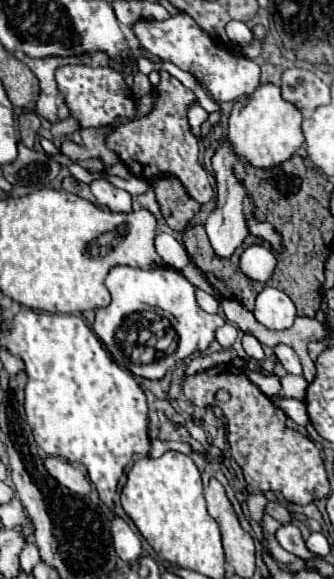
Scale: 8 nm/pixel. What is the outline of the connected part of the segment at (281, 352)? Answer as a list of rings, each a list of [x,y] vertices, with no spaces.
[[[278,344],[274,346],[274,354],[278,358],[278,362],[290,372],[290,374],[302,374],[302,366],[300,366],[300,360],[296,356],[296,352],[286,346],[286,344]]]

